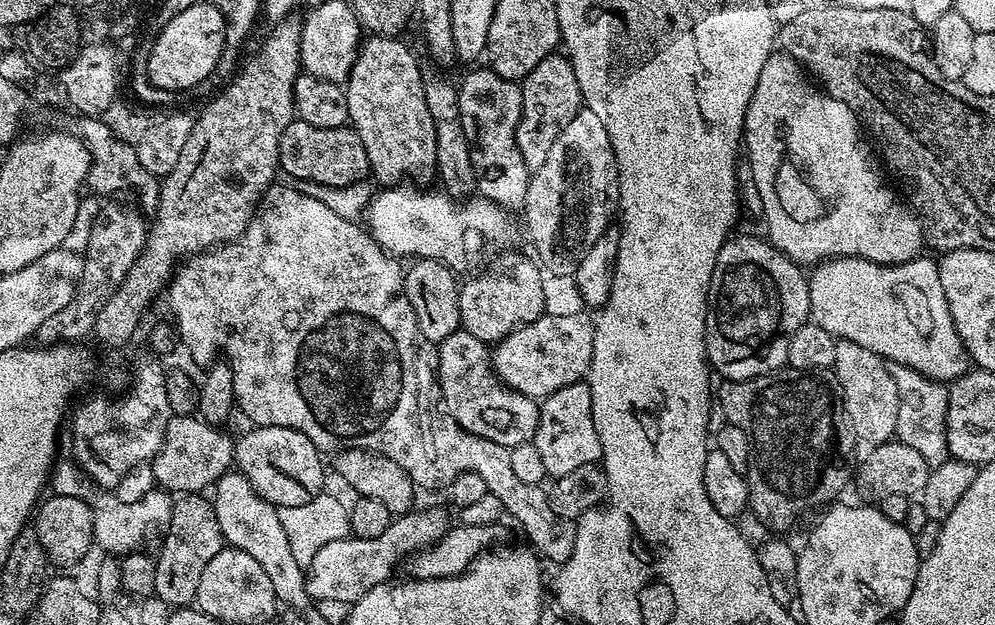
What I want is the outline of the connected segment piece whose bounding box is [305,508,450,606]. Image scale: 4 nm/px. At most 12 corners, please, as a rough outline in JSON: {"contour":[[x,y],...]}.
{"contour":[[440,508],[397,515],[379,536],[322,546],[313,601],[351,605],[400,560],[440,540]]}

